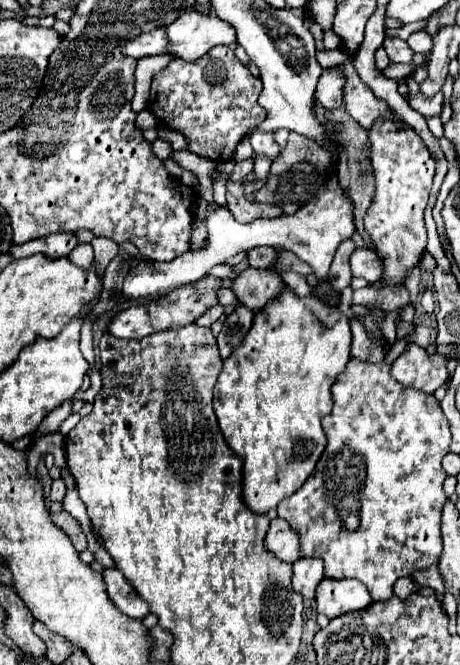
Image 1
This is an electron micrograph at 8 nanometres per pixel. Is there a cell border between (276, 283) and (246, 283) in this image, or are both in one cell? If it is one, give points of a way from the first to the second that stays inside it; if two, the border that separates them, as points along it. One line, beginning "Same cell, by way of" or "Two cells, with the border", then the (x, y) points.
Same cell, by way of (265, 279)

